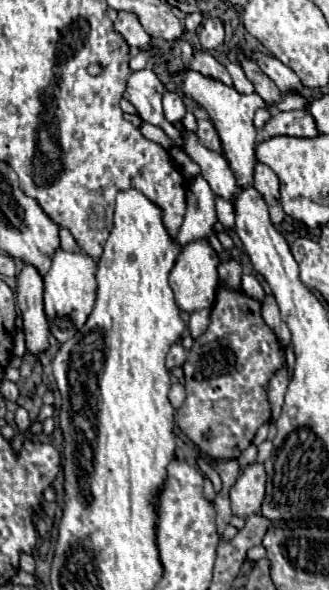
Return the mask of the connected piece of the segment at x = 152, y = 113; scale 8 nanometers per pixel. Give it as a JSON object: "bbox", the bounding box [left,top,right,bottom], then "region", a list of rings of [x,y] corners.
{"bbox":[125,67,183,147],"region":[[[151,67],[131,73],[127,81],[127,91],[125,97],[133,103],[137,109],[139,117],[143,121],[149,121],[161,129],[167,131],[167,135],[181,147],[183,145],[183,135],[173,129],[173,125],[163,117],[163,107],[161,107],[161,97],[165,93],[165,85],[159,81],[159,77],[153,73]]]}

